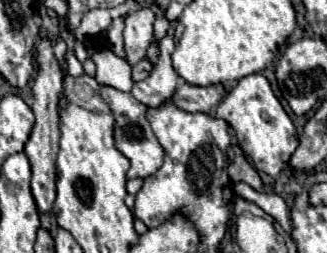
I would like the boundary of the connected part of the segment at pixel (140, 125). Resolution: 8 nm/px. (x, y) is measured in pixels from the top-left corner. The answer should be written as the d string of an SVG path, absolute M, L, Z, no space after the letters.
M101 86L101 96L105 98L105 104L111 108L113 118L115 118L115 128L113 128L115 146L131 162L131 166L127 170L127 178L129 180L147 178L149 174L155 174L161 168L163 150L161 150L161 144L157 142L157 138L149 126L149 120L145 116L147 106L137 102L129 92L121 92L121 90L111 88L111 86Z

